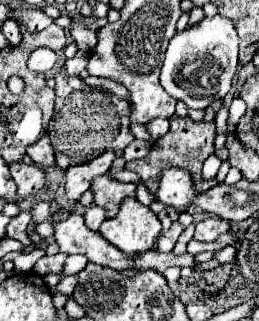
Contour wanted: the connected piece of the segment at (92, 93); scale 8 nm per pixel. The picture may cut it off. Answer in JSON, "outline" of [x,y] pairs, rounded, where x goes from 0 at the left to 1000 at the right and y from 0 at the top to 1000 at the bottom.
{"outline":[[[236,218],[212,237],[212,293],[220,293],[220,336],[205,374],[189,380],[189,430],[212,467],[220,523],[259,530],[290,511],[320,511],[359,498],[367,486],[436,467],[452,486],[514,442],[514,417],[498,405],[498,324],[490,312],[444,299],[421,280],[375,287],[367,274],[336,268],[305,237],[259,237]]]}

